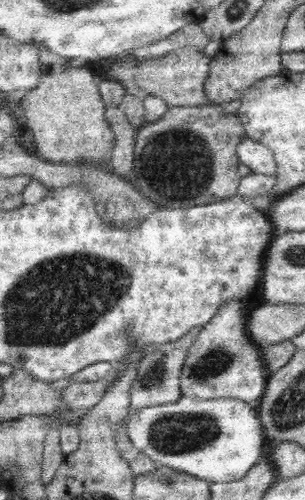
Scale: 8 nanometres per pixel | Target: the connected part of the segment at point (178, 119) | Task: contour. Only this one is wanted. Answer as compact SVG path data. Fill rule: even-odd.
M207 105L191 107L169 107L161 119L158 119L153 123L144 123L144 125L139 128L139 133L136 135L134 149L134 170L137 189L145 198L153 201L159 207L171 209L189 208L214 203L221 199L229 199L229 197L233 197L233 195L238 193L240 179L242 178L237 172L240 161L236 152L236 147L240 142L240 139L243 139L245 136L245 126L241 123L239 116L237 116L237 114L229 114L225 112L221 106Z

